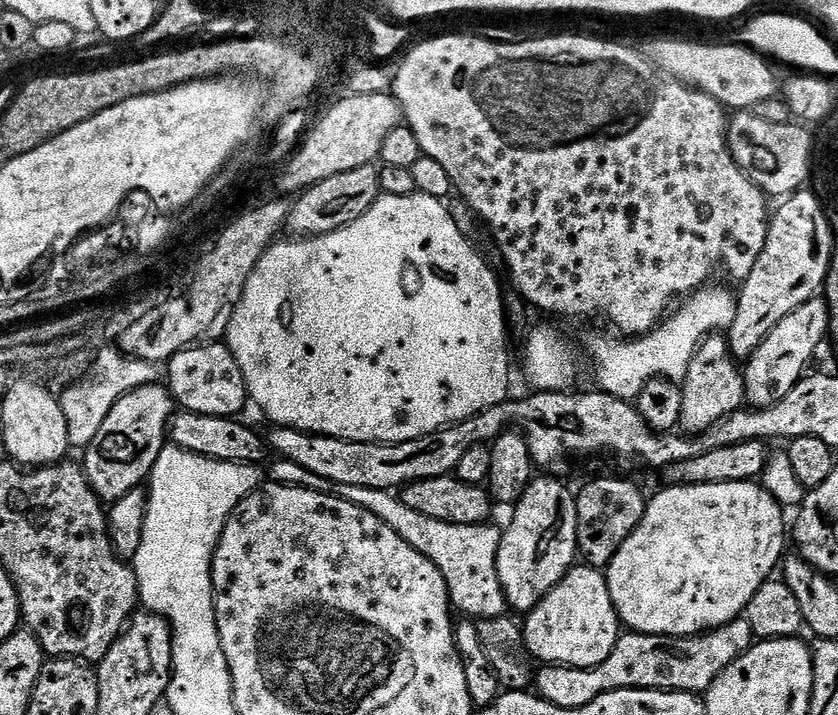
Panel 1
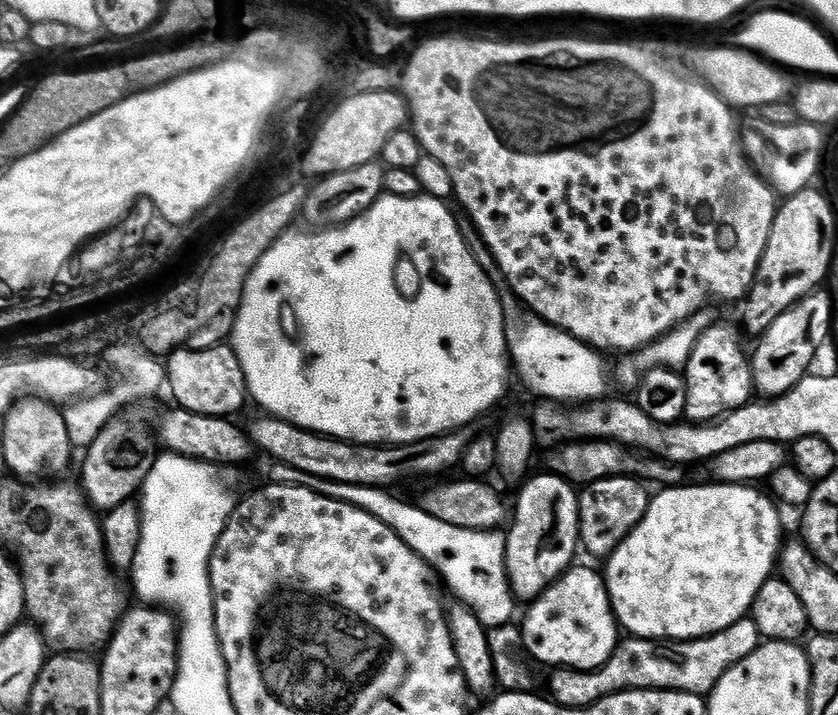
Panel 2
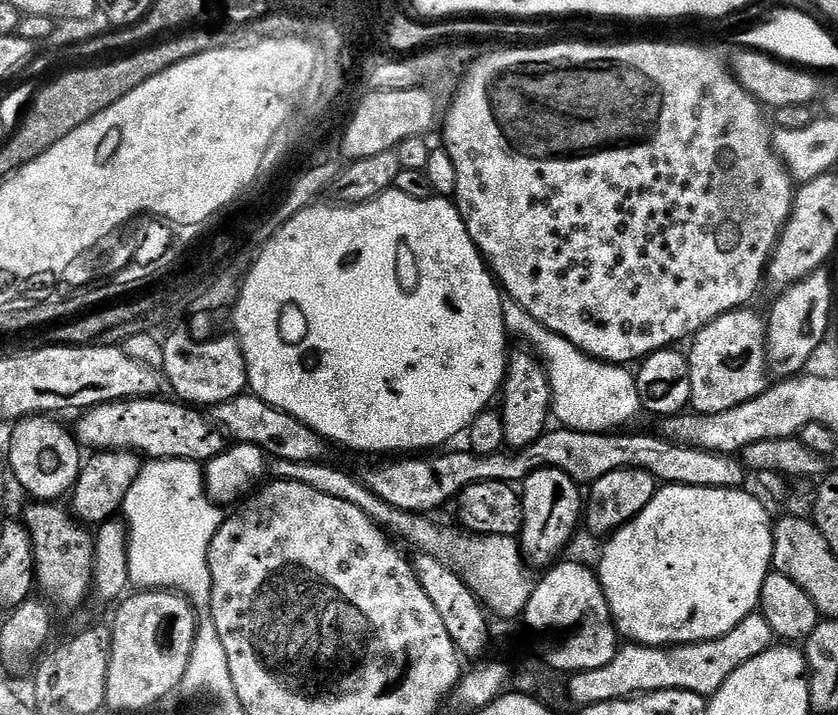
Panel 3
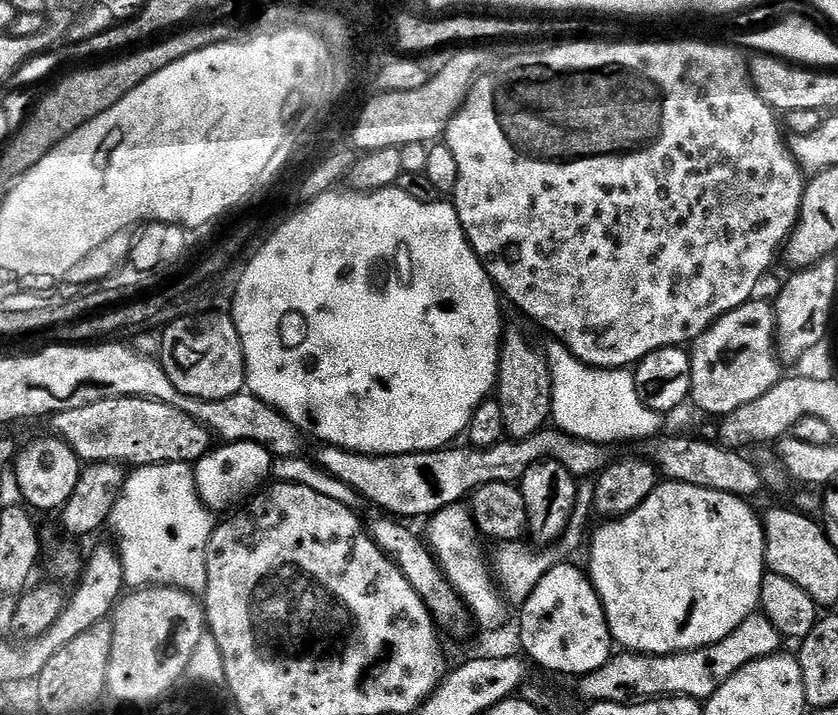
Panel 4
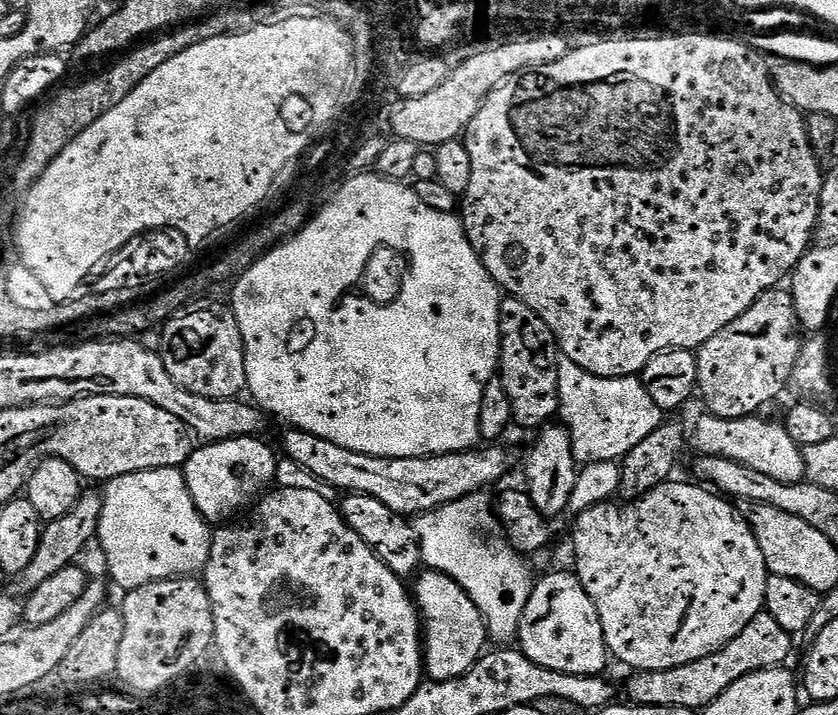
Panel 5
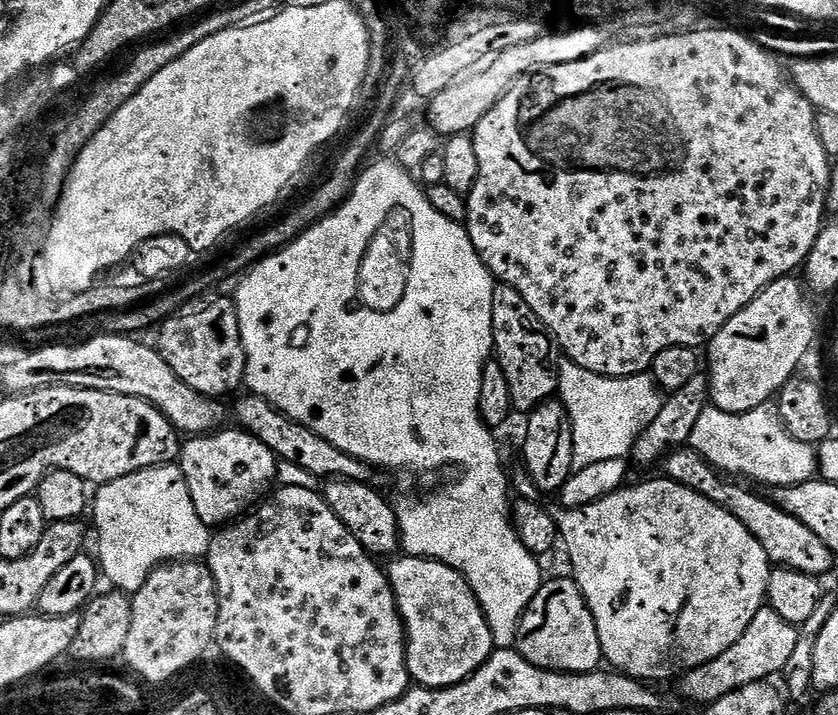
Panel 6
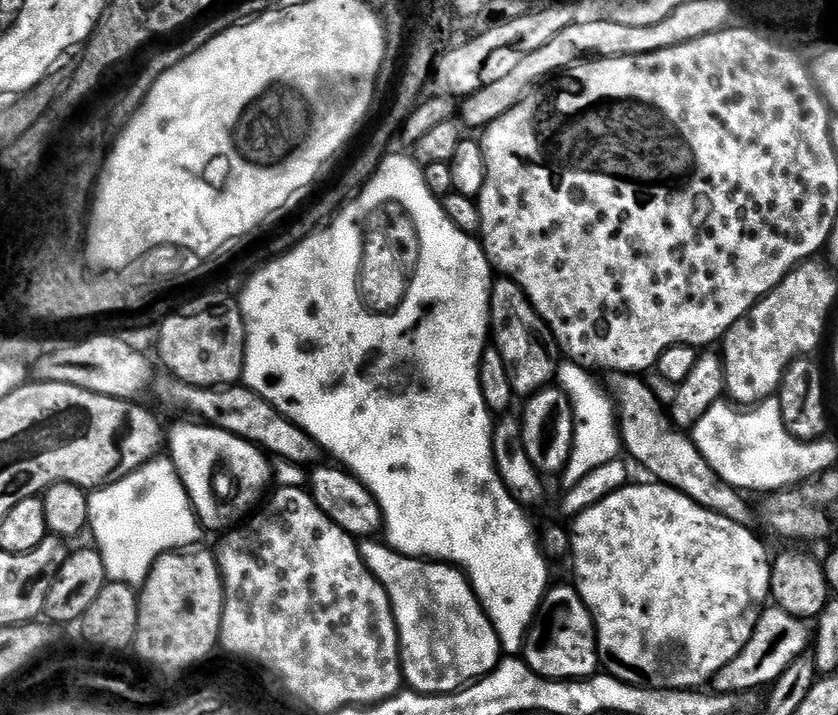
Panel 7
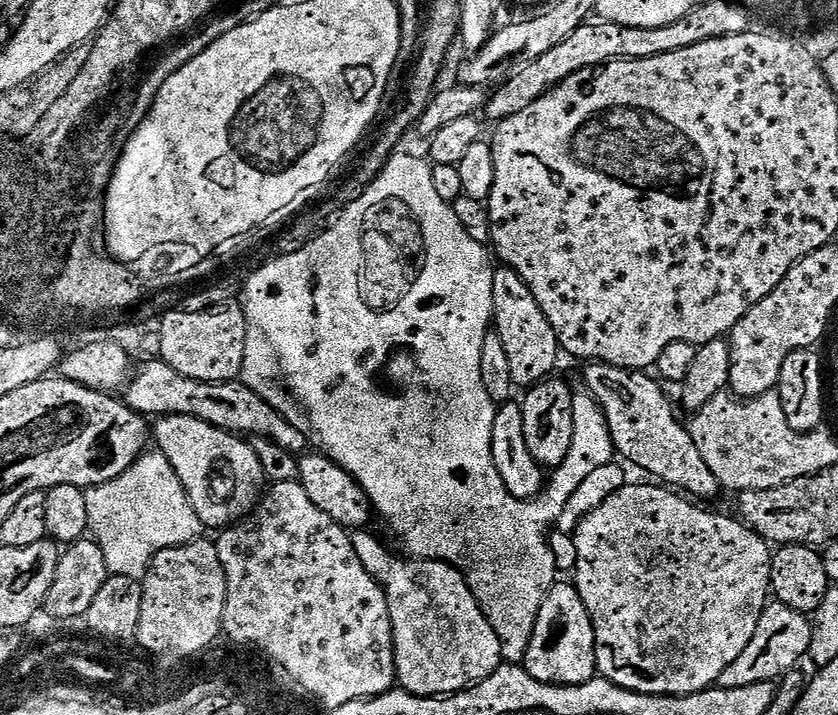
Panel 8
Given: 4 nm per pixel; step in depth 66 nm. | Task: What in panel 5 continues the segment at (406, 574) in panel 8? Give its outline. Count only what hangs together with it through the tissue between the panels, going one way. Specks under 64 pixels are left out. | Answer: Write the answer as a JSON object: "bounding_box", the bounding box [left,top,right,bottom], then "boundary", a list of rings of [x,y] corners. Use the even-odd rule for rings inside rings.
{"bounding_box":[414,570,489,682],"boundary":[[[424,570],[415,577],[414,582],[414,599],[422,621],[422,651],[427,679],[432,682],[457,680],[485,655],[484,644],[489,643],[489,638],[482,614],[466,590],[462,590],[462,586],[446,574]]]}

